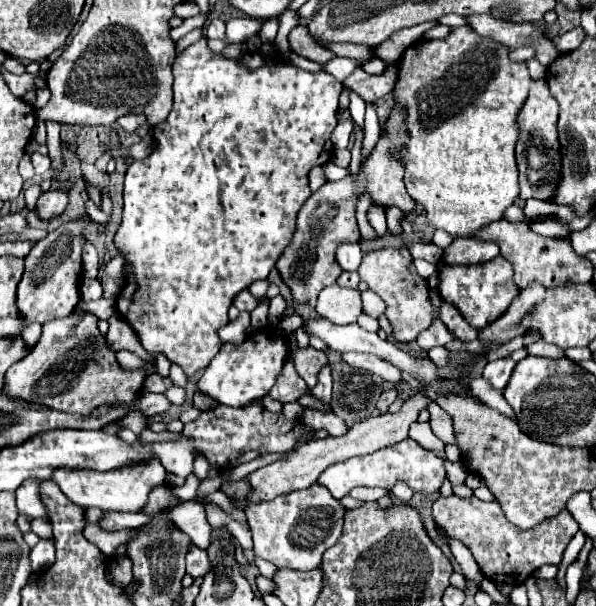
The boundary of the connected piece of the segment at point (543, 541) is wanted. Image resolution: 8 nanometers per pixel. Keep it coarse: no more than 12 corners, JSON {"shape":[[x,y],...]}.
{"shape":[[438,497],[434,521],[490,581],[558,565],[578,531],[568,511],[522,531],[496,501]]}

